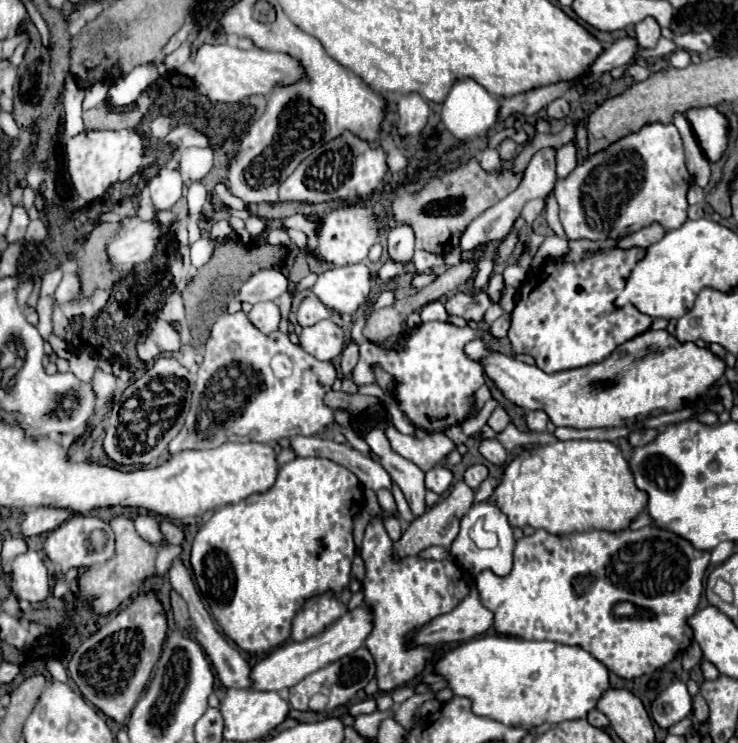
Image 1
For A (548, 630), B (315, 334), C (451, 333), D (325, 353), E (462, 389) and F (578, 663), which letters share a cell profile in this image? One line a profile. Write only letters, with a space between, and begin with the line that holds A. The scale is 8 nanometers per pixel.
A
B D
C E
F

